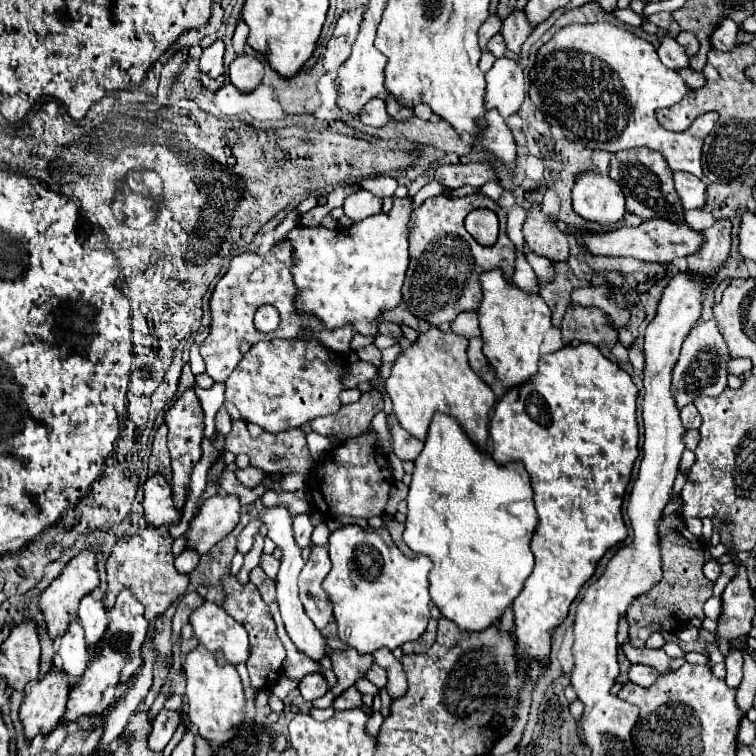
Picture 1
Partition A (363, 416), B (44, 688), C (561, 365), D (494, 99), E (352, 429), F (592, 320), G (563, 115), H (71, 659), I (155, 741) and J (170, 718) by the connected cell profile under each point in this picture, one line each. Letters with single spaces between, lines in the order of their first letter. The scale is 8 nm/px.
A E
B
C
D
F
G
H
I J

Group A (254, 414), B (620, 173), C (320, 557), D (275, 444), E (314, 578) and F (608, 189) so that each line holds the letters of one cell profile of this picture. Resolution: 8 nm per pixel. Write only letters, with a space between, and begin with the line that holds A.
A
B
C E
D
F

